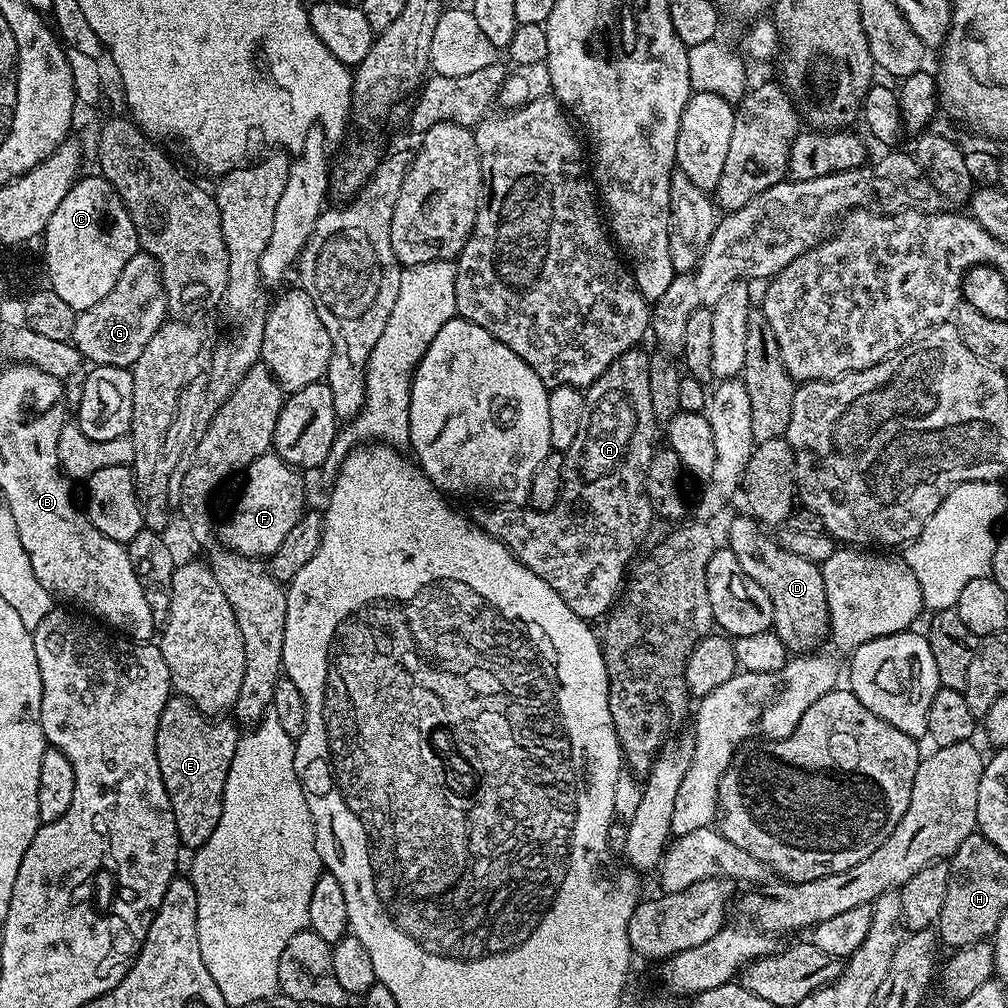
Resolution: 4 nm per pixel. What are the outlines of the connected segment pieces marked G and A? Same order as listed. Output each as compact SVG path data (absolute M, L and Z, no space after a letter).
M139 251L126 262L121 277L102 302L77 313L71 343L81 357L91 365L112 365L130 368L136 364L146 343L167 319L165 288L162 286L161 270L153 256Z
M640 351L621 352L620 357L584 392L582 426L578 426L574 446L564 453L565 473L560 485L560 500L553 508L543 512L531 506L492 506L474 516L479 527L501 540L518 560L560 595L574 614L589 622L599 621L615 605L626 580L628 562L639 550L654 521L644 479L654 457L652 439L656 436L658 421L650 402L649 353Z

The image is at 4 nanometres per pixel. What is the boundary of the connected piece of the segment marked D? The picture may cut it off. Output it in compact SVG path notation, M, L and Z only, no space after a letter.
M744 514L740 516L728 528L727 547L732 549L733 554L738 558L738 562L742 562L742 570L746 570L746 574L750 574L750 578L754 578L754 582L758 582L758 586L762 586L762 590L766 590L766 594L770 594L770 606L772 607L772 627L771 631L776 633L778 638L782 638L782 642L788 647L789 653L804 654L809 651L808 648L808 628L812 628L816 624L816 620L820 622L828 619L828 603L826 602L826 594L824 593L824 574L823 571L814 562L806 562L806 558L798 558L798 554L790 554L779 542L770 541L764 537L765 529L752 518L751 515Z

